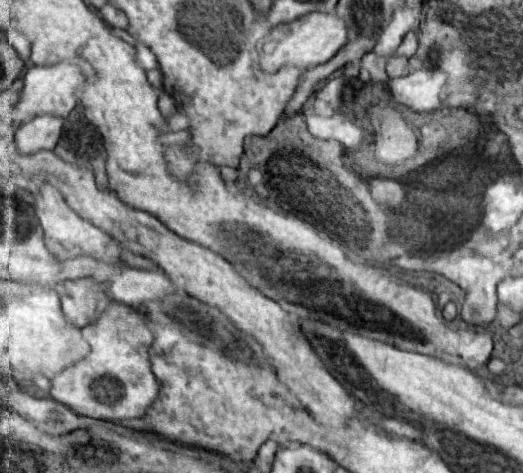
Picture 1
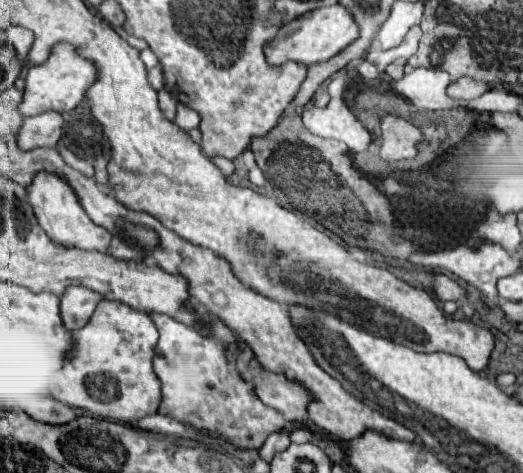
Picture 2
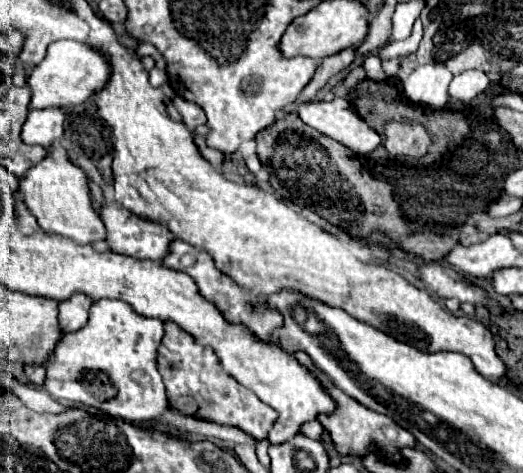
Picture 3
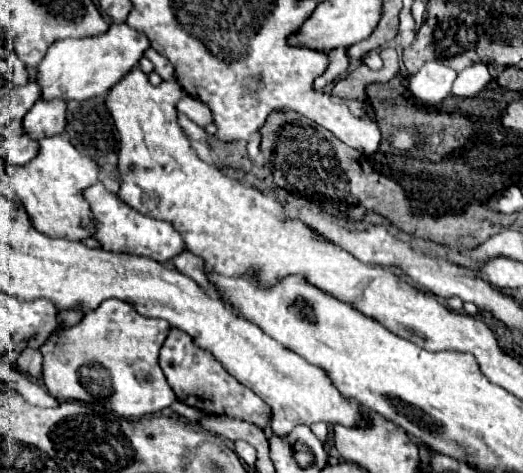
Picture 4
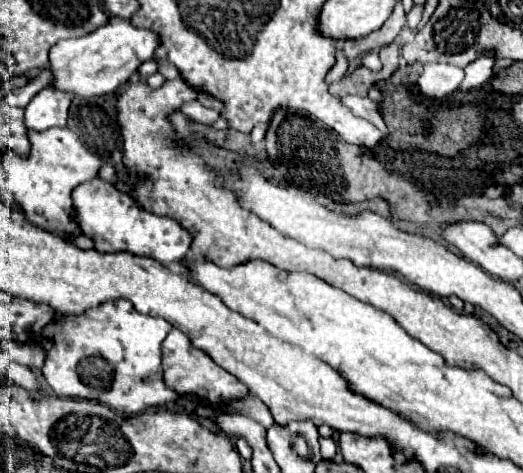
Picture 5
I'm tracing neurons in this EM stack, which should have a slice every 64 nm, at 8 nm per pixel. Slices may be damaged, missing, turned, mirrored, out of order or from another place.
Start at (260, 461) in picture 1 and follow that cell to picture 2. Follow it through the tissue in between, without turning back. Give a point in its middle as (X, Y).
(280, 441)

